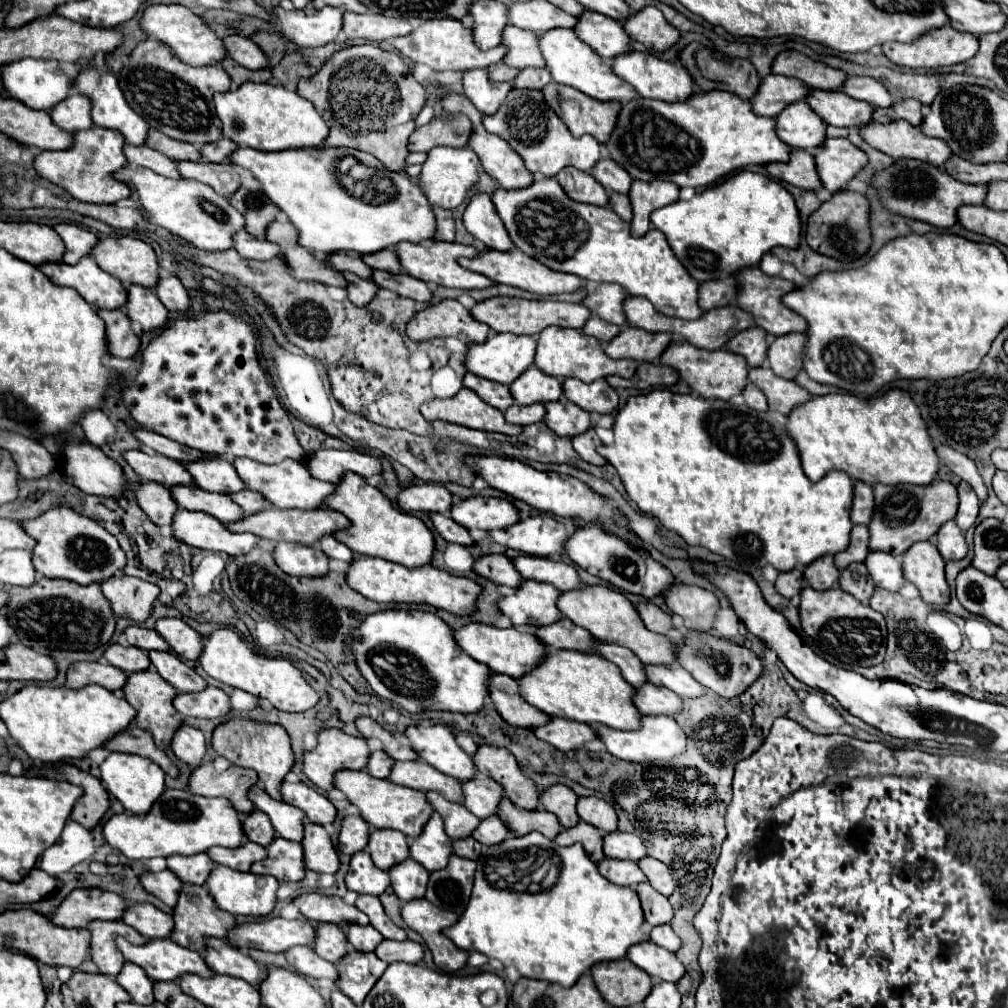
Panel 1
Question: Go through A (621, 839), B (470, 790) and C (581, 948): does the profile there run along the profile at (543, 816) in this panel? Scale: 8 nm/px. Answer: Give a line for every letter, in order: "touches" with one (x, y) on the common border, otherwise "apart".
A: apart
B: touches (498, 805)
C: touches (533, 831)

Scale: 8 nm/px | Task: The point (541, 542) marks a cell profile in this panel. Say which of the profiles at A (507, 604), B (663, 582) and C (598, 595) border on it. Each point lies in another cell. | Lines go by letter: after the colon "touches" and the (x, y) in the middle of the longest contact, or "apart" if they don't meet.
A: apart
B: touches (565, 543)
C: apart

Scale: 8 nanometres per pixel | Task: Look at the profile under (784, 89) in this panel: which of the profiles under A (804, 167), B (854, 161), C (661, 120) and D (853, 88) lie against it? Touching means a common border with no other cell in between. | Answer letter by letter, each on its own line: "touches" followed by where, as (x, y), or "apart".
A: apart
B: apart
C: touches (757, 113)
D: apart

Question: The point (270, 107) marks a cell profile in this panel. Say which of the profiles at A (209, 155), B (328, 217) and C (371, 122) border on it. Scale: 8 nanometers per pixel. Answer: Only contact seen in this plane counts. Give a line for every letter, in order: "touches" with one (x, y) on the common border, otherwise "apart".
A: touches (231, 140)
B: touches (282, 150)
C: touches (318, 113)

